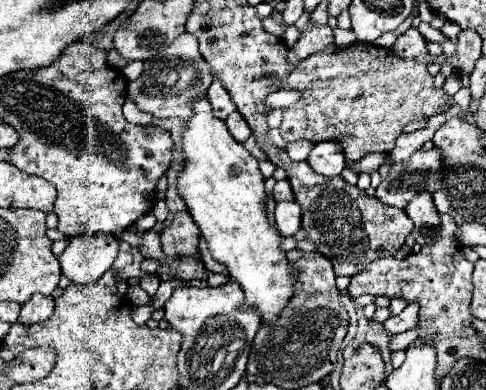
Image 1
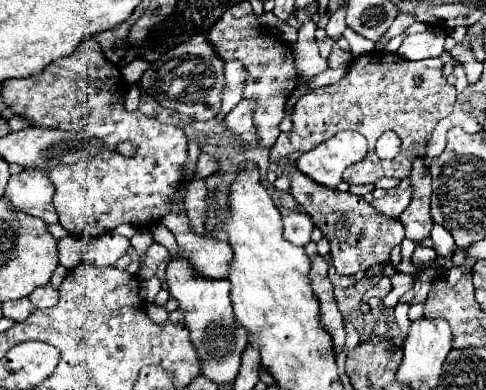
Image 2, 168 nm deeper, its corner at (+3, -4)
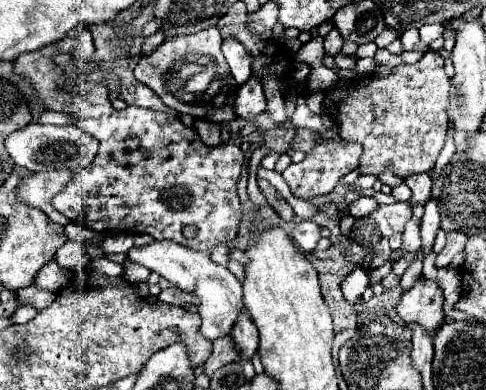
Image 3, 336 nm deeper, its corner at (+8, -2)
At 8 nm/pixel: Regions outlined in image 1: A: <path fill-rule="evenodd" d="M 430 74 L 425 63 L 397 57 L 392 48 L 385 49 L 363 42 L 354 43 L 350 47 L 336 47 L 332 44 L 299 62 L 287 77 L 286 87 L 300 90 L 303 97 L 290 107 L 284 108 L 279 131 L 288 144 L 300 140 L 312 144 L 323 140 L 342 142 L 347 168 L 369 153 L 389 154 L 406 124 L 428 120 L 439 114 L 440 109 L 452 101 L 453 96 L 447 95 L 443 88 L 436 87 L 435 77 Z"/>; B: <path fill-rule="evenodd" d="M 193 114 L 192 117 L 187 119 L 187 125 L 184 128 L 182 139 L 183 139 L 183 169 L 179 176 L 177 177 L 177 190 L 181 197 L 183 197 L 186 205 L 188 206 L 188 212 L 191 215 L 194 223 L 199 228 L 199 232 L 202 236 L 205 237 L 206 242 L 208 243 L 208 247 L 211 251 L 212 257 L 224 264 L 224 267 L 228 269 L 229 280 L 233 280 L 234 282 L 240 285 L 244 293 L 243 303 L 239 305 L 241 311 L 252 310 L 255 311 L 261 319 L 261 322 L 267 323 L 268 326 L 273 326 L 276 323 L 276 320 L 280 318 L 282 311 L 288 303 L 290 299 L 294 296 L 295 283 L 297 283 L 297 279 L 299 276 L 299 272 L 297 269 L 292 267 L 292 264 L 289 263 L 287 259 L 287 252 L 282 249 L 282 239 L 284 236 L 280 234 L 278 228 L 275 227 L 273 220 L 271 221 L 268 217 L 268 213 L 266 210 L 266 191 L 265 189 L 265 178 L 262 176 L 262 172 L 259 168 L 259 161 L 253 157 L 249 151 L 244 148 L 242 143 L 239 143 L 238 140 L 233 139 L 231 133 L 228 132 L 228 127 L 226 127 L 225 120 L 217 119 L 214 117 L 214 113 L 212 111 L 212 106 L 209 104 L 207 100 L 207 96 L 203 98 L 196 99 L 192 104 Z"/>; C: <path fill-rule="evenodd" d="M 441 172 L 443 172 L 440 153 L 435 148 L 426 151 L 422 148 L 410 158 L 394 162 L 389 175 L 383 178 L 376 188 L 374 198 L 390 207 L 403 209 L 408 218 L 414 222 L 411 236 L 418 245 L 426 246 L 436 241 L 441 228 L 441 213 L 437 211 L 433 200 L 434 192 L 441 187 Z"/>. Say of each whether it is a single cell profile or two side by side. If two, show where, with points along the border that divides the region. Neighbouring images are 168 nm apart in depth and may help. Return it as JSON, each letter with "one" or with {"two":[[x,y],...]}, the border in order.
{"A":"one","B":"one","C":{"two":[[432,194],[425,190],[420,191],[404,209]]}}

